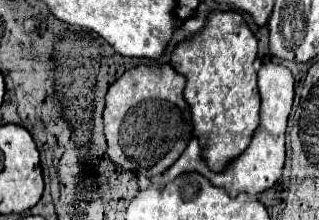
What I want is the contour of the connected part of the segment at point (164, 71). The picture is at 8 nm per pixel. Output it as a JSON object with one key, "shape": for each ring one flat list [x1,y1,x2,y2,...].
{"shape":[[139,64,127,70,105,96,105,138,109,158,135,174,161,176,183,154,191,136,191,108,183,98,185,78,171,64]]}

